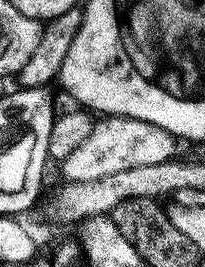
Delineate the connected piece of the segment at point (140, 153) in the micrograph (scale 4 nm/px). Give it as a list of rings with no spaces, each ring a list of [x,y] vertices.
[[[106,116],[91,127],[90,133],[68,158],[61,161],[60,168],[67,181],[92,182],[93,179],[104,178],[105,175],[115,174],[117,171],[129,170],[136,166],[153,166],[157,163],[173,161],[175,137],[139,120],[132,120],[127,116]]]

